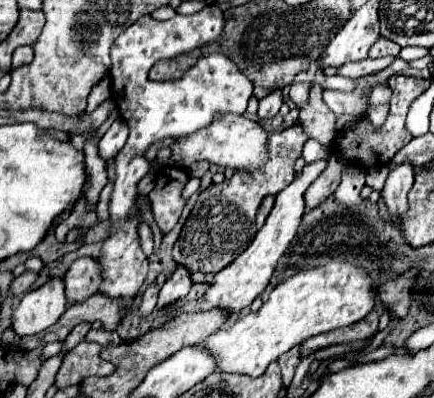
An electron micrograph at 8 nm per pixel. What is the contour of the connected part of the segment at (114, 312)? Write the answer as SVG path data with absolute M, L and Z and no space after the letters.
M95 293L91 299L87 299L83 303L75 303L71 307L67 307L55 325L51 325L49 329L45 329L37 335L37 343L23 345L23 349L31 351L31 349L39 349L53 341L65 341L65 337L73 331L73 327L83 321L89 321L89 323L101 321L105 325L105 329L113 331L121 323L119 303L111 303L111 299L103 299L103 295Z

